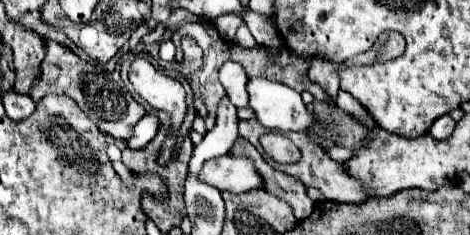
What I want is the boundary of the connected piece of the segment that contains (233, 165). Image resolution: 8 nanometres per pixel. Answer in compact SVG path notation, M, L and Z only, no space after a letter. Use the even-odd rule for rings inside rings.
M228 155L206 161L204 169L200 171L200 179L220 191L228 189L232 193L244 193L264 185L264 179L258 173L254 161L246 155Z

